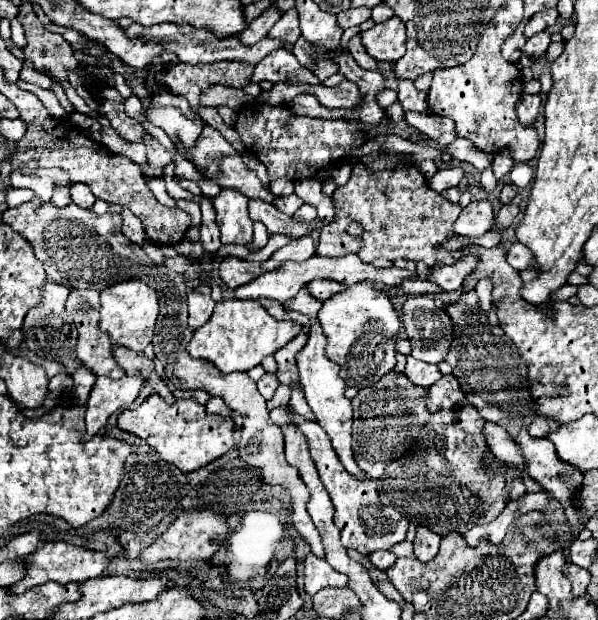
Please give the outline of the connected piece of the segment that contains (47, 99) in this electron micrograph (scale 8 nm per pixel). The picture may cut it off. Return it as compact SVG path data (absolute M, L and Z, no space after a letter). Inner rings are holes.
M18 80L16 84L18 84L18 88L36 94L38 100L50 110L52 116L56 116L56 118L60 118L60 120L66 120L66 112L64 112L64 108L60 106L60 102L58 102L58 98L54 96L52 90L46 90L46 88L40 88L40 86L34 86L34 84L28 84L28 82L22 82L22 80Z

